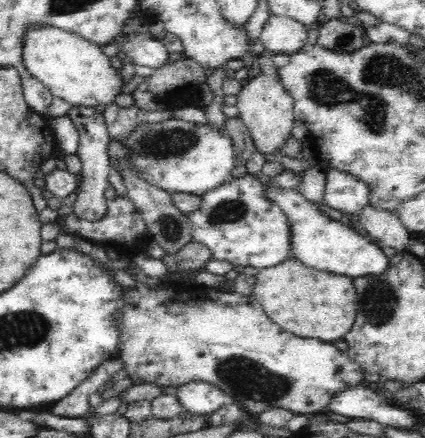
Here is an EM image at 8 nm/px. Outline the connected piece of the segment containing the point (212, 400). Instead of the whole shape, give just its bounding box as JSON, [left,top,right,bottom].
[177,381,235,415]

